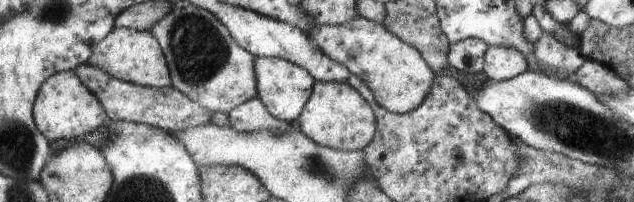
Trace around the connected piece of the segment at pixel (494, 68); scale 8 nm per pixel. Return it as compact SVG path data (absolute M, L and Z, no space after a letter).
M490 47L487 50L484 74L492 81L505 81L528 71L526 57L517 50Z

